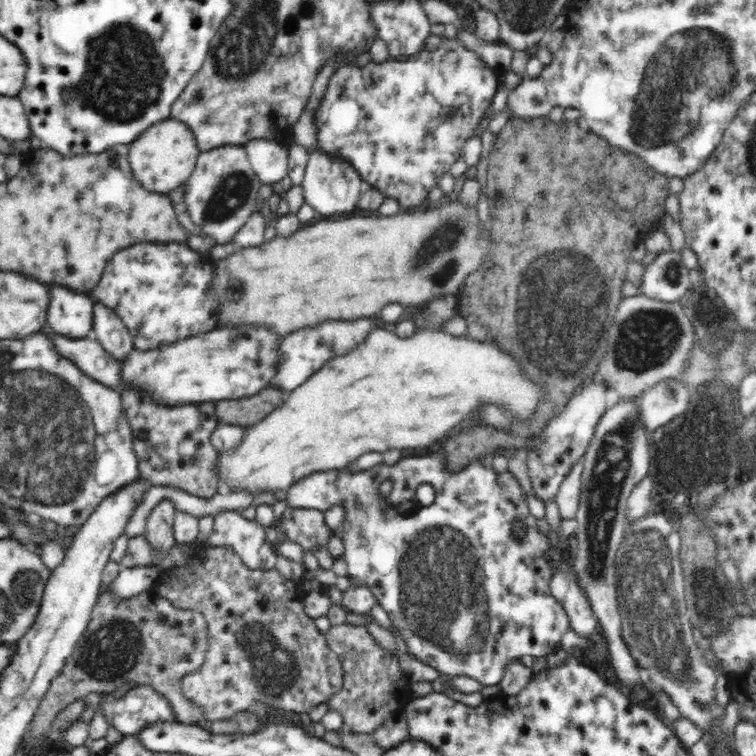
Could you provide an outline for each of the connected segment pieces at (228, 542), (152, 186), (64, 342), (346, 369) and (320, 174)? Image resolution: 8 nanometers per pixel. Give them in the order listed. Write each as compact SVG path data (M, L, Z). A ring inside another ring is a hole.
M224 511L215 515L204 515L199 520L196 543L214 548L229 548L251 569L272 569L277 562L277 554L266 539L266 528L255 520L243 517L239 511Z
M164 120L147 128L134 142L129 144L128 160L131 174L149 191L167 194L184 185L194 170L200 150L195 146L194 135L186 124L178 120Z
M48 324L39 329L39 334L50 338L51 346L59 355L70 358L70 361L91 379L101 382L106 387L115 389L119 381L121 361L116 360L91 335L74 339L65 337L53 331Z
M376 327L371 329L357 345L354 345L348 352L331 357L322 368L318 369L304 384L298 386L292 391L286 393L283 401L274 408L272 412L267 413L267 416L262 421L256 422L254 425L248 425L244 428L242 440L240 444L230 450L230 452L218 453L218 474L220 480L230 486L232 490L250 490L252 494L264 492L264 490L289 490L294 484L298 484L302 479L308 478L318 472L344 469L344 466L349 466L350 462L354 462L356 458L366 453L382 453L388 450L404 450L404 448L424 448L434 444L436 440L444 438L444 434L448 430L452 430L454 426L458 426L462 422L462 416L470 416L470 412L480 414L480 408L484 404L496 404L500 408L510 408L510 413L517 413L519 419L526 419L536 412L536 404L538 404L541 394L540 388L534 388L534 383L539 383L545 386L545 380L542 378L540 370L534 368L530 360L526 360L526 372L530 372L530 376L522 376L522 372L518 372L518 362L512 356L506 356L506 352L502 352L498 346L488 344L486 342L476 341L466 336L453 336L444 330L420 329L406 338L400 338L394 331L386 331Z
M316 150L310 151L300 185L304 189L306 204L312 206L316 216L332 216L332 214L340 216L342 213L351 212L360 200L360 192L366 187L358 171L354 170L350 163Z

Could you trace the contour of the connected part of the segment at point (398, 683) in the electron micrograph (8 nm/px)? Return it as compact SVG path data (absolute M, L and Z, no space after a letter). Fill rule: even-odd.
M334 625L326 632L328 648L336 652L342 663L343 676L340 690L330 698L330 710L342 716L341 729L350 735L371 733L388 720L398 708L412 700L411 681L399 665L398 655L378 646L376 639L362 625Z

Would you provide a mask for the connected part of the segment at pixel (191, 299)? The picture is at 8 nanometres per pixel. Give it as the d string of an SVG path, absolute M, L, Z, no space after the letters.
M180 242L136 243L112 256L100 282L86 294L94 303L100 302L111 308L127 326L135 348L146 352L148 349L174 344L178 340L198 336L219 327L217 323L221 322L221 309L211 288L209 263L210 260L203 254Z

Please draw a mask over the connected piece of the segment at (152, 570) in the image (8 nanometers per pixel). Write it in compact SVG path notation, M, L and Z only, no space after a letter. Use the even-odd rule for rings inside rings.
M123 567L119 575L107 587L103 588L116 597L127 599L145 590L150 590L152 583L160 575L161 571L156 567Z

